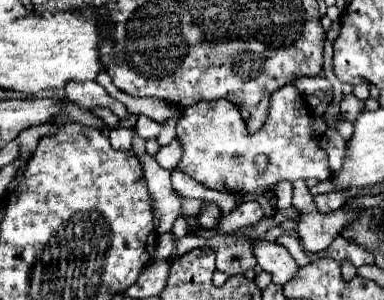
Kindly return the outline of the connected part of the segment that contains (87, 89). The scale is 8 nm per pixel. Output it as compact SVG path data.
M71 82L71 84L65 86L65 92L67 92L67 98L69 98L73 104L81 106L81 108L91 110L93 106L107 106L107 108L111 108L121 120L127 120L127 118L129 118L127 108L125 108L121 102L113 100L113 98L105 92L105 88L103 88L101 84L97 84L97 82L85 82L85 84L81 84L81 82Z

